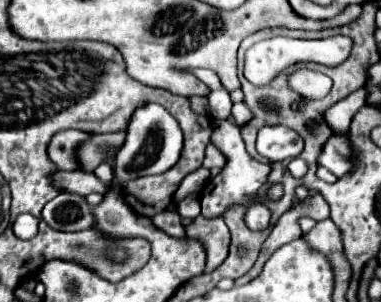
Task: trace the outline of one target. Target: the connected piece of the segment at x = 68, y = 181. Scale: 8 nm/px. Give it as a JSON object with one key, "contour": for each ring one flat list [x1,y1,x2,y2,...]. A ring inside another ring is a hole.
{"contour":[[59,171,59,173,55,173,55,183,63,191,73,191,79,195,105,193,109,187,107,183,99,181,95,177,95,173,87,173,87,171]]}

